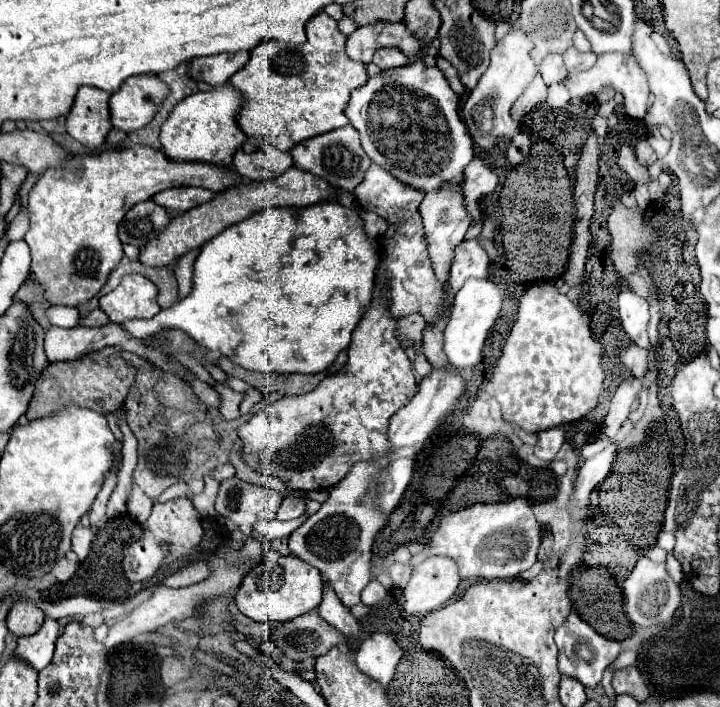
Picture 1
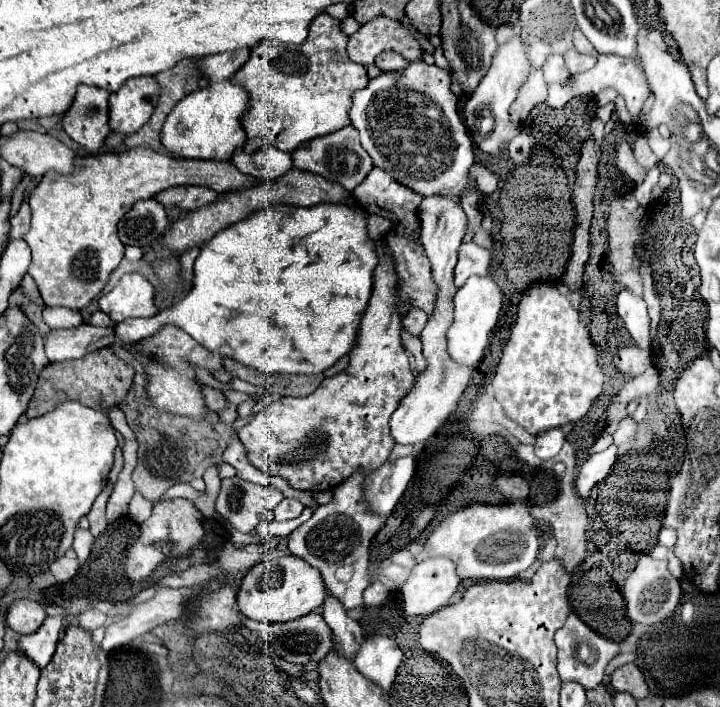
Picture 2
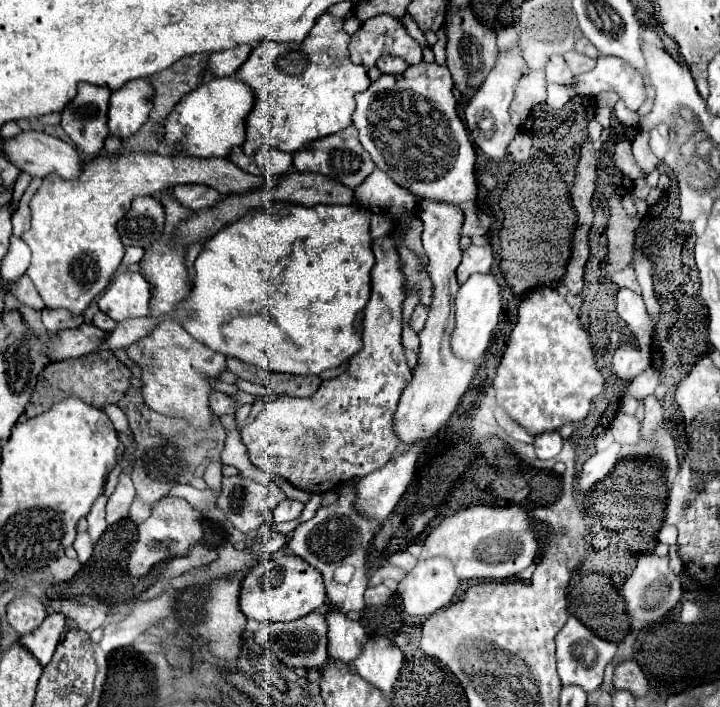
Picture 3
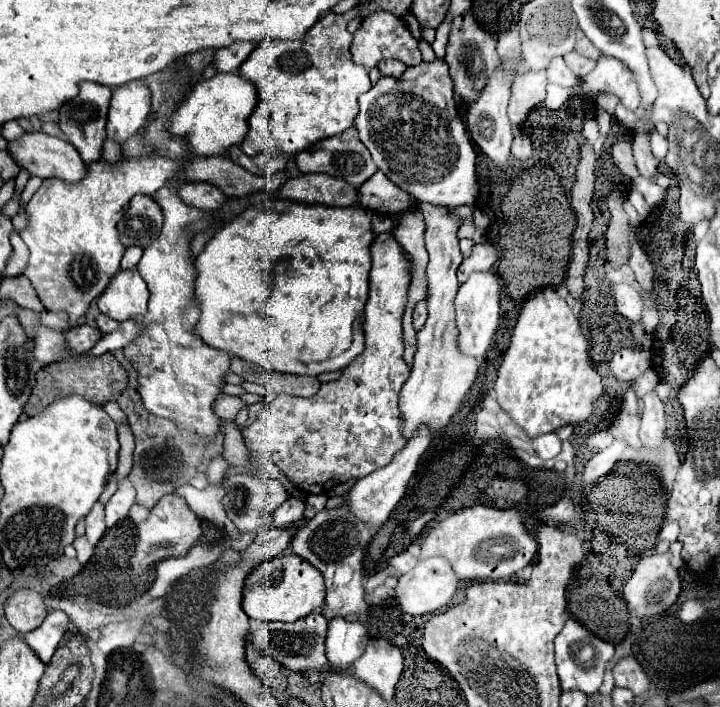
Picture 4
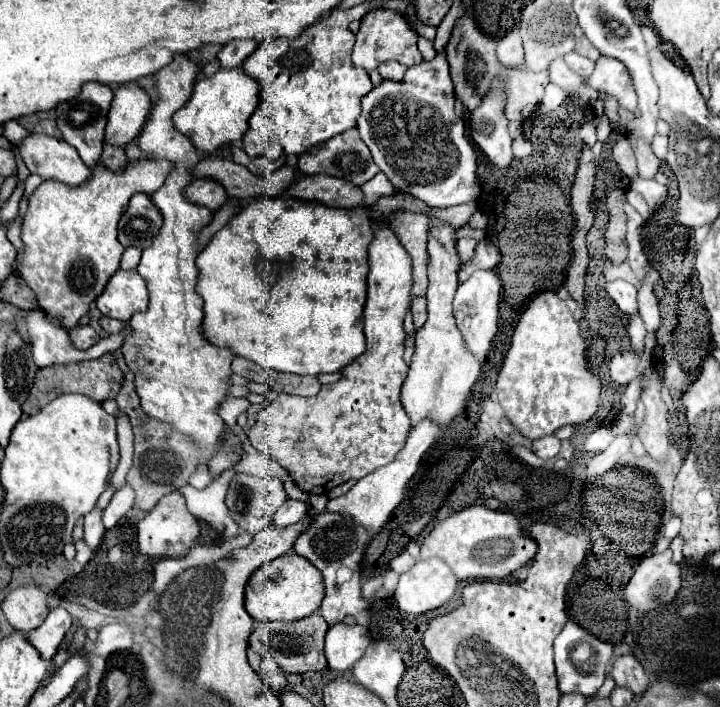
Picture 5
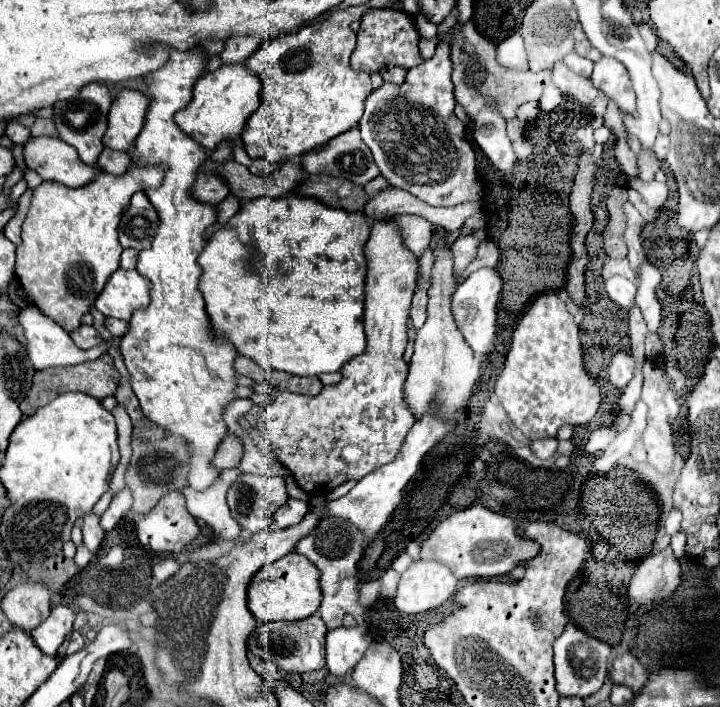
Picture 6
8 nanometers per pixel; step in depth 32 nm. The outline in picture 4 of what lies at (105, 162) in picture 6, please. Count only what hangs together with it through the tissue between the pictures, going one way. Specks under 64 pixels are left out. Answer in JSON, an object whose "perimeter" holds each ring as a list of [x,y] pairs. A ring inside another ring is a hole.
{"perimeter":[[[106,140],[104,142],[104,152],[102,152],[102,158],[106,162],[118,162],[122,158],[122,148],[118,142],[112,142],[112,140]]]}

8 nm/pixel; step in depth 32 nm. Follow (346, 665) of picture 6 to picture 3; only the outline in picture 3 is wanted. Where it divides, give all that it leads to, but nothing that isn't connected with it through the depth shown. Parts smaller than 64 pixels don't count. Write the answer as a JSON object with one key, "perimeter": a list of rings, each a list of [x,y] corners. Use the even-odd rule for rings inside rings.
{"perimeter":[[[326,604],[326,622],[328,622],[328,654],[336,660],[354,662],[360,654],[360,648],[364,646],[364,640],[368,640],[366,630],[360,622],[352,622],[342,614],[340,608],[334,604]]]}

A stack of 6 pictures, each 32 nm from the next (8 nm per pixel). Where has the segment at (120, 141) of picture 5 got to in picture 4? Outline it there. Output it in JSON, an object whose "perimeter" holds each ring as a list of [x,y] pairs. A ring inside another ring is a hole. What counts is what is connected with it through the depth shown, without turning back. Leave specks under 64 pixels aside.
{"perimeter":[[[128,82],[112,92],[110,112],[108,112],[108,138],[124,142],[134,136],[148,120],[152,108],[150,88],[142,82]]]}

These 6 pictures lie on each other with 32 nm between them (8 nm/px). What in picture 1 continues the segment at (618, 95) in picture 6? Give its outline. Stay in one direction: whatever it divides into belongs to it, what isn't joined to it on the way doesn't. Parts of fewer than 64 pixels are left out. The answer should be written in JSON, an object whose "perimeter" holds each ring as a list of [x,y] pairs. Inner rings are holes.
{"perimeter":[[[620,52],[600,54],[594,68],[590,68],[586,72],[570,72],[568,78],[564,80],[564,86],[570,90],[572,98],[596,94],[600,88],[610,86],[624,96],[624,108],[626,108],[628,116],[642,118],[646,114],[646,102],[648,102],[650,92],[648,92],[648,84],[644,82],[644,72],[642,72],[642,68],[638,66],[638,62],[634,60],[632,54],[620,54]]]}

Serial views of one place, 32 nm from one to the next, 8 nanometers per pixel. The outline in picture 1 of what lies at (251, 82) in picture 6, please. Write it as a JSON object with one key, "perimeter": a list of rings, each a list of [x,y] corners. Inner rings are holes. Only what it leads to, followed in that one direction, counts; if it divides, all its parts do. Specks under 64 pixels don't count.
{"perimeter":[[[232,84],[212,88],[212,92],[198,92],[178,102],[160,128],[160,142],[166,158],[176,162],[206,162],[230,168],[236,148],[244,142],[244,132],[236,124],[238,108],[240,96]]]}

